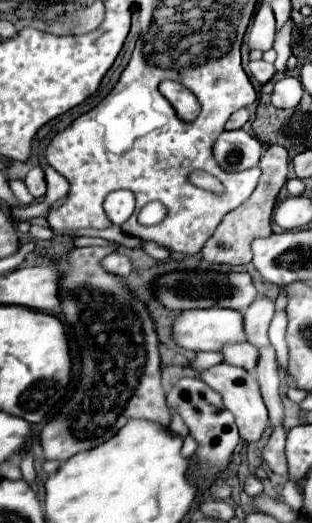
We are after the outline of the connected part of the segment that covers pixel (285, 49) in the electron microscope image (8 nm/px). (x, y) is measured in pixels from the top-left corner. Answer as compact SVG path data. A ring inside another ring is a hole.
M288 19L278 31L276 31L276 41L274 41L274 49L278 51L278 59L276 59L276 69L278 71L286 71L286 61L288 61L288 57L292 55L292 51L290 51L290 33L292 33L292 27L294 27L294 23L292 23L292 19Z

